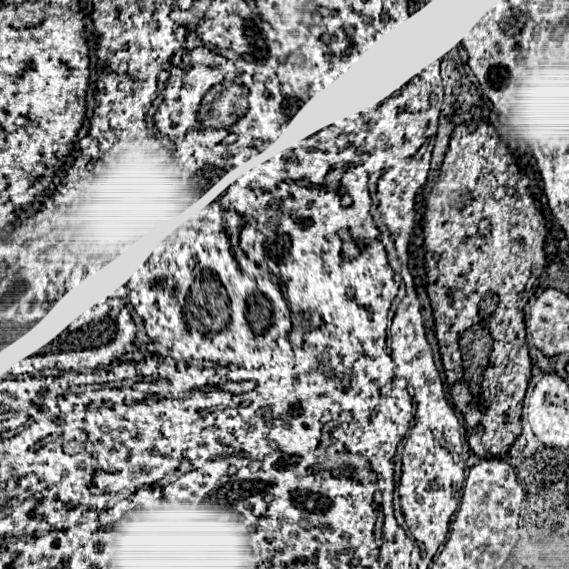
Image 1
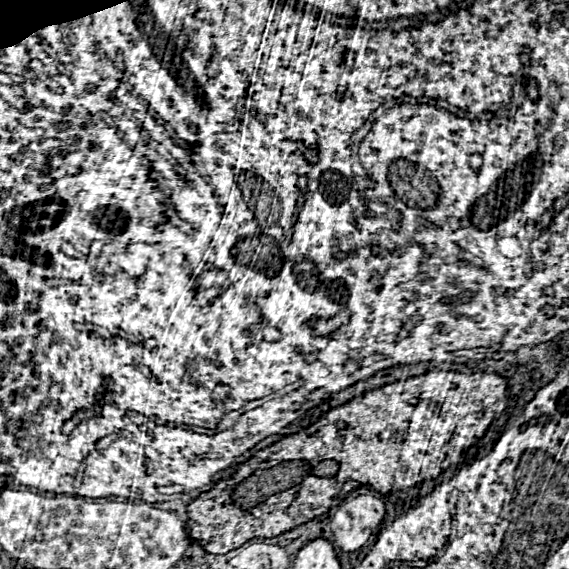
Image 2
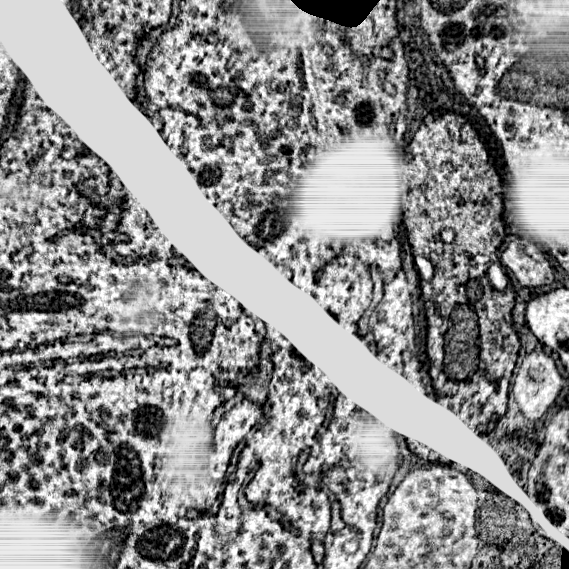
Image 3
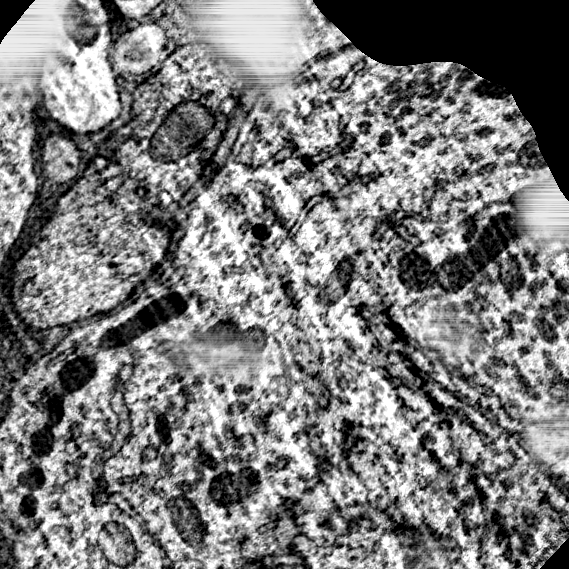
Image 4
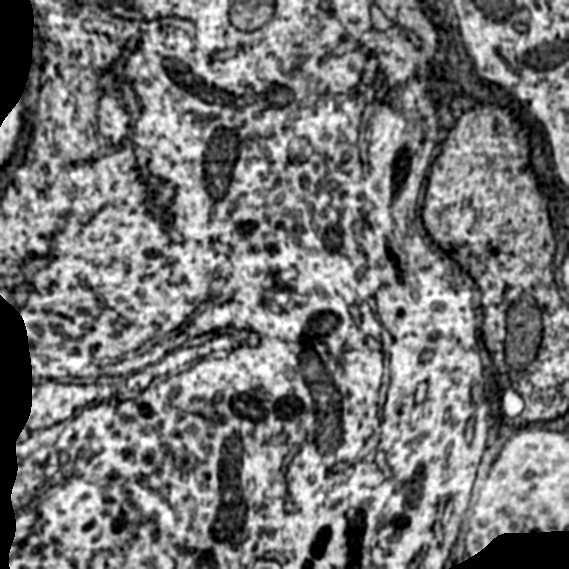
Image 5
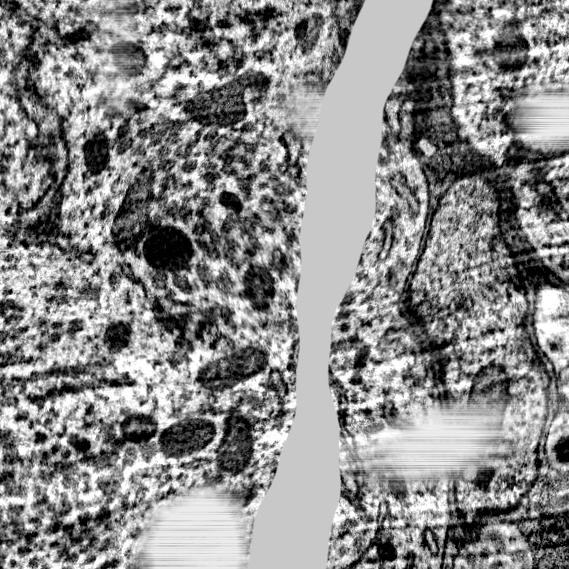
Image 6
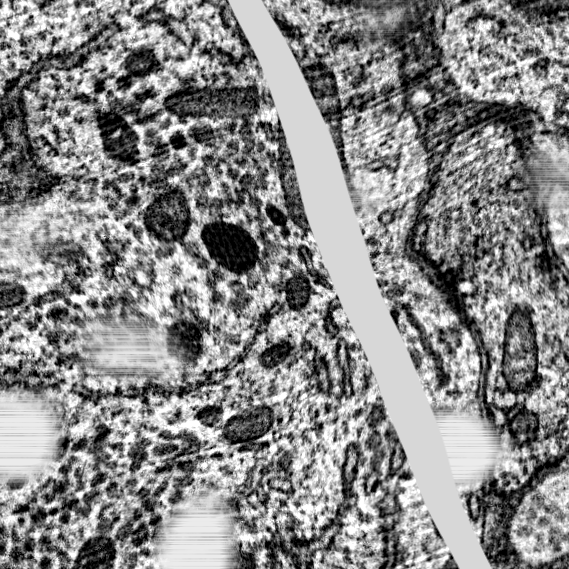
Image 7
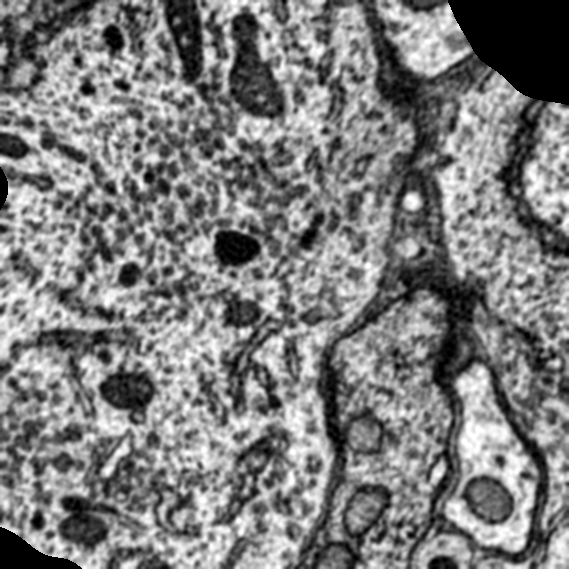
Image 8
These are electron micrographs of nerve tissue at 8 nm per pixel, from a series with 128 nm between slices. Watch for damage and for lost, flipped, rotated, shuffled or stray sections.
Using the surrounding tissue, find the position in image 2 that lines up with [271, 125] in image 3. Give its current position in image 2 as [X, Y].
[398, 240]

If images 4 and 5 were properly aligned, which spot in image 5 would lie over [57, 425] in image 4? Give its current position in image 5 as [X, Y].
[386, 29]

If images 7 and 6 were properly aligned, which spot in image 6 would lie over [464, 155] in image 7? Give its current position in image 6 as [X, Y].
[451, 228]

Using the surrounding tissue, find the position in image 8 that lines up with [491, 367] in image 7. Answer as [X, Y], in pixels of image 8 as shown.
[344, 486]

